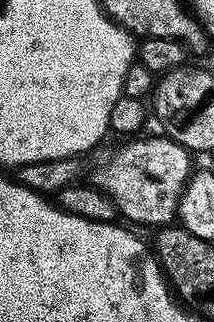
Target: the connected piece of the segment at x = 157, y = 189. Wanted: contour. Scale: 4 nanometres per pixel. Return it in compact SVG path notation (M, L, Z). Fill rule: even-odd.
M140 138L126 141L129 142L126 146L119 147L117 154L111 155L94 172L93 178L91 174L91 182L104 194L111 196L111 200L115 200L118 215L122 219L126 218L126 223L138 222L141 226L152 228L168 226L178 217L177 206L190 174L194 173L194 159L190 151L184 150L170 138Z

